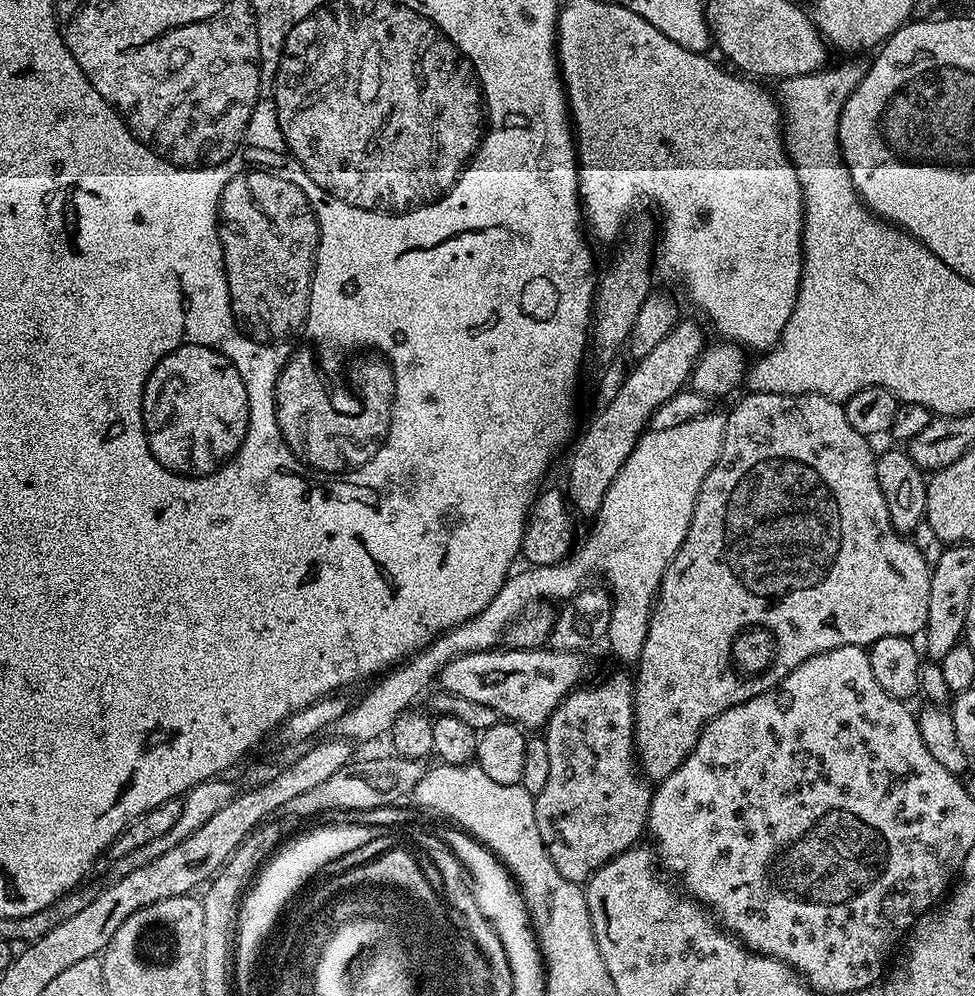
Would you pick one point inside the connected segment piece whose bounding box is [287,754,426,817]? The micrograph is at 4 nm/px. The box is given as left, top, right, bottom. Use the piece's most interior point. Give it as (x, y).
(362, 784)

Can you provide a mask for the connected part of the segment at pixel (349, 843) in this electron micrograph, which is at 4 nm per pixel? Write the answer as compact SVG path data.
M338 824L324 826L300 835L291 837L277 849L275 855L261 868L259 875L240 903L233 939L233 971L239 979L240 976L244 980L249 978L262 944L269 939L266 930L268 930L268 926L272 926L270 922L274 920L280 904L288 906L295 899L294 894L328 862L338 860L374 843L384 836L384 830L371 824L365 824L365 826L362 824Z

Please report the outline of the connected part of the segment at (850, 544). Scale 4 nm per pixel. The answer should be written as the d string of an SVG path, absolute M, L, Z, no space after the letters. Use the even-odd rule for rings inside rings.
M748 392L733 406L732 413L727 413L724 425L724 438L719 445L720 457L718 458L718 462L714 462L710 474L706 474L706 478L698 490L694 514L690 522L690 530L686 534L686 538L682 542L678 554L672 559L670 566L666 570L666 574L662 578L660 591L656 594L656 603L652 605L652 617L650 618L650 626L646 634L646 642L642 646L640 659L635 665L635 668L637 667L636 672L634 671L636 755L638 757L638 767L649 781L659 782L666 779L674 770L678 770L678 766L688 757L690 750L694 750L694 746L698 742L702 730L710 721L718 718L718 714L722 714L726 710L730 710L734 706L738 706L758 694L762 694L766 690L778 686L778 682L782 682L782 678L786 678L786 674L790 674L798 666L802 666L802 662L806 662L826 650L834 650L838 646L858 646L859 648L864 648L865 646L872 645L874 642L878 642L878 638L890 638L891 636L907 636L912 638L915 637L915 632L916 635L923 633L928 622L928 611L930 610L930 578L932 577L932 569L926 562L926 558L922 558L922 554L916 549L915 543L907 535L899 532L890 522L890 510L886 510L886 498L882 494L882 486L878 482L878 470L876 469L877 453L875 451L872 452L872 448L868 444L871 444L869 437L858 434L858 430L854 430L854 426L850 426L850 422L846 422L844 404L841 401L831 400L813 392L807 392L801 396L778 394L777 392Z

